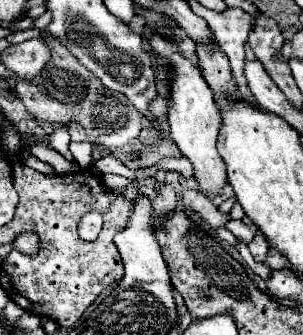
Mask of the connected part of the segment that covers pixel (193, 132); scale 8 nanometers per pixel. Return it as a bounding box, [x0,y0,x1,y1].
[154,40,228,196]

